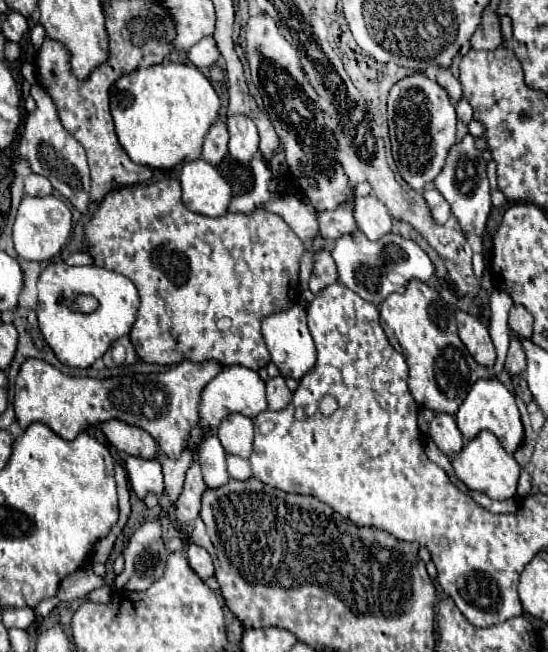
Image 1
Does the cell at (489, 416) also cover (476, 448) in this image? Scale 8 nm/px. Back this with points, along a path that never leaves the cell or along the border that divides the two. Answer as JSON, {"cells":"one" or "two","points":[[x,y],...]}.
{"cells":"two","points":[[465,440],[474,439],[481,431],[489,430],[497,437],[503,449],[513,454]]}

